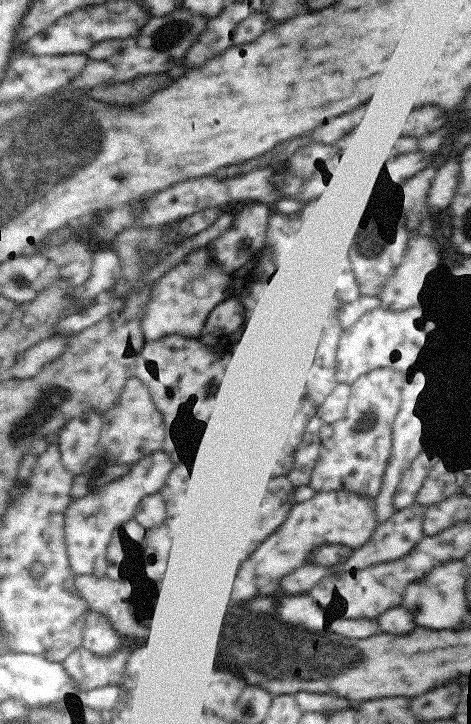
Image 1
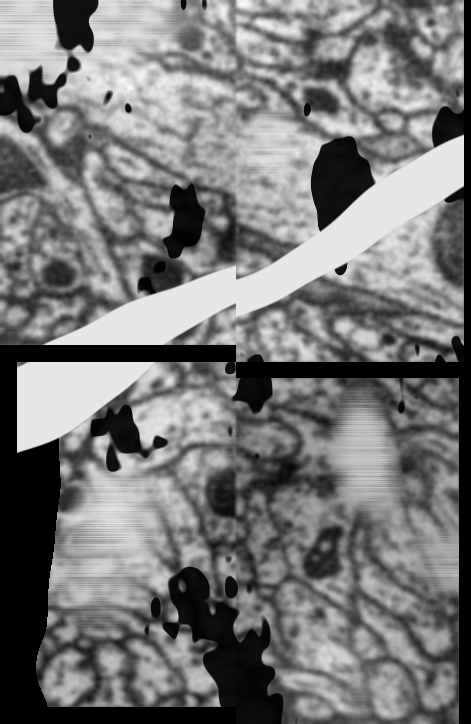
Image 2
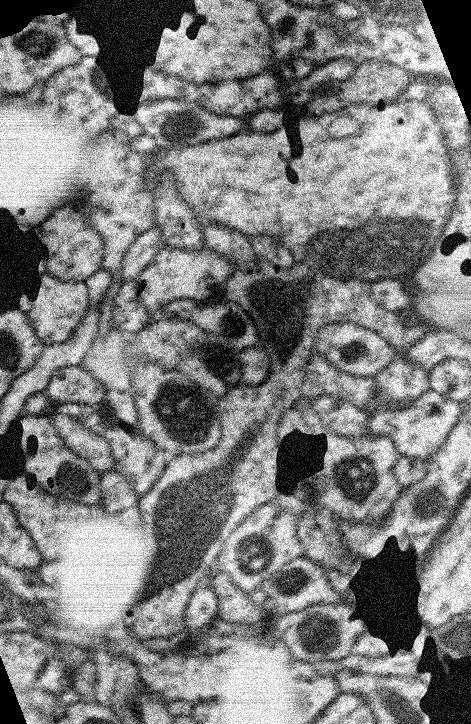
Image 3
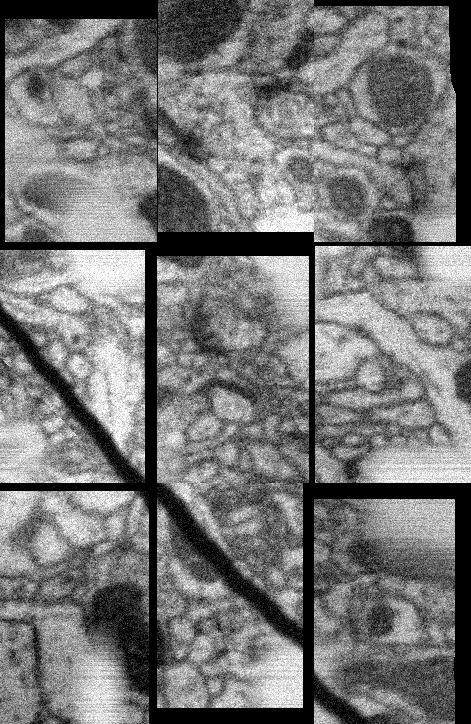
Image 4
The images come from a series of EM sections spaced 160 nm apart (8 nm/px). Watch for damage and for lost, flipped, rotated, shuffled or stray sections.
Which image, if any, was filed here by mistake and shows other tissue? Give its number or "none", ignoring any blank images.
4

